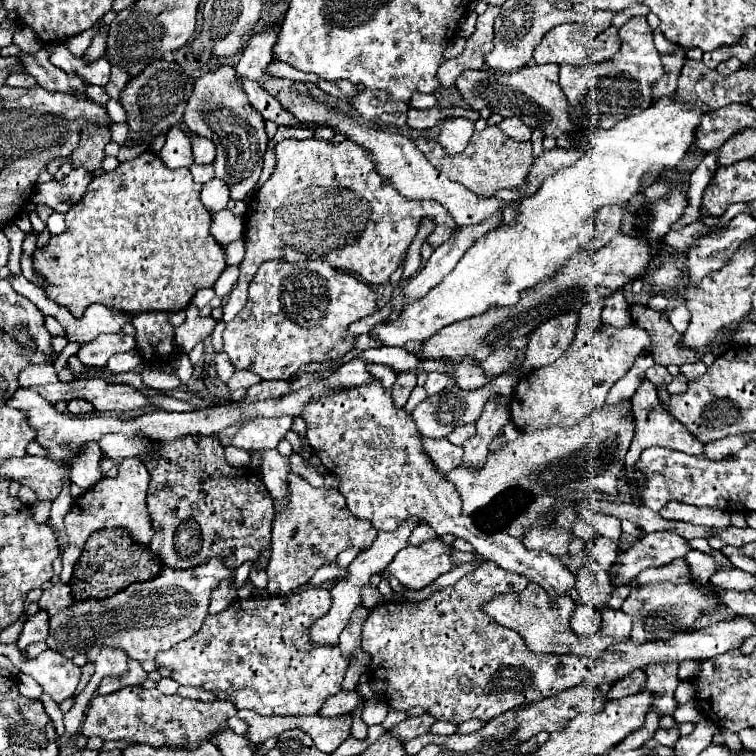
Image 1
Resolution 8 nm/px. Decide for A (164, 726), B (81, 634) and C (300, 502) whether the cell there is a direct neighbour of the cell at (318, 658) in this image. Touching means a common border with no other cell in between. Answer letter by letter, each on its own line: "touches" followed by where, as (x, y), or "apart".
A: touches (229, 700)
B: touches (183, 639)
C: touches (280, 594)

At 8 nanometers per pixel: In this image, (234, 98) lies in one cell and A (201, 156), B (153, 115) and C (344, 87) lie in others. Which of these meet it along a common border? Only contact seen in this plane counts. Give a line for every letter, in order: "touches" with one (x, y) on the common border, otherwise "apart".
A: touches (212, 143)
B: touches (187, 101)
C: apart

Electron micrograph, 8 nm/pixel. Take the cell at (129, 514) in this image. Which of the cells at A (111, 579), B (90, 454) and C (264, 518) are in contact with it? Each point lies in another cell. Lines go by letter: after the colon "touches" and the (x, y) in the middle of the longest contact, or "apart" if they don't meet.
A: touches (112, 528)
B: touches (94, 484)
C: touches (146, 502)

